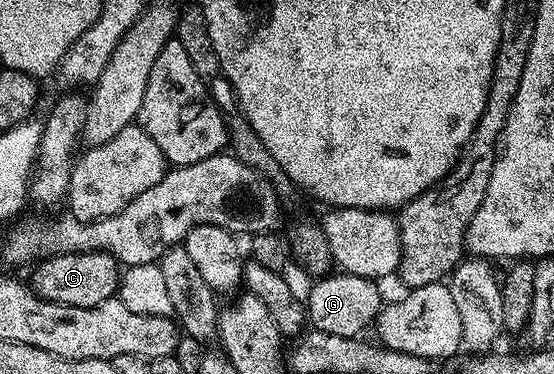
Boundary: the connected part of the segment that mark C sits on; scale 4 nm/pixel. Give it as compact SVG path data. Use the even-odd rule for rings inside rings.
M57 252L45 255L40 262L32 272L30 287L41 300L93 308L104 300L113 299L120 287L121 265L106 252Z

